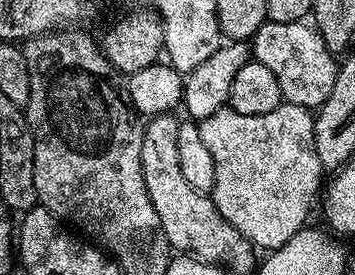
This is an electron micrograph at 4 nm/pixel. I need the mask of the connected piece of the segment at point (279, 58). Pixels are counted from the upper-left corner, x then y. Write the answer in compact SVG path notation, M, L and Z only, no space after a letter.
M267 20L252 37L252 56L260 62L260 66L268 66L268 70L276 74L285 103L317 110L328 94L332 94L339 61L335 53L324 46L324 38L320 38L318 29L309 23Z

